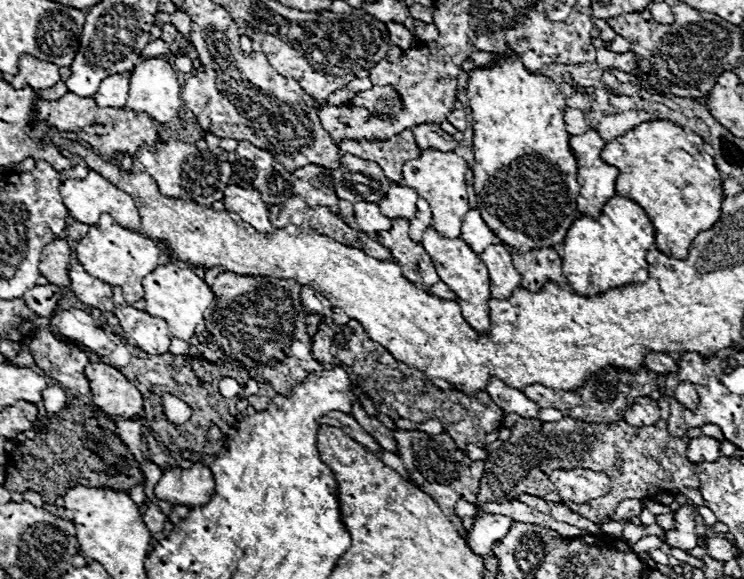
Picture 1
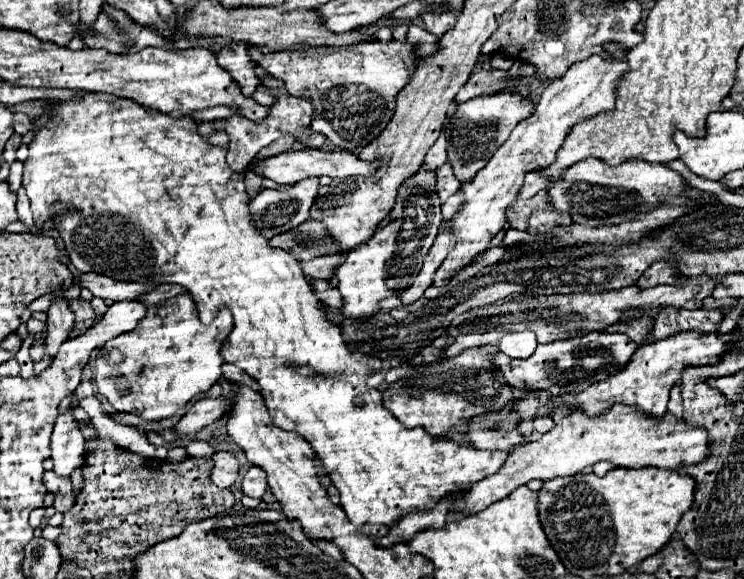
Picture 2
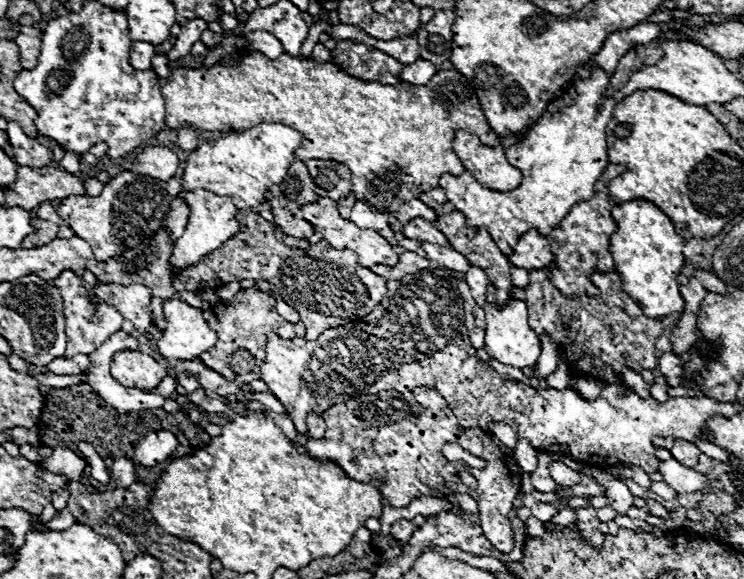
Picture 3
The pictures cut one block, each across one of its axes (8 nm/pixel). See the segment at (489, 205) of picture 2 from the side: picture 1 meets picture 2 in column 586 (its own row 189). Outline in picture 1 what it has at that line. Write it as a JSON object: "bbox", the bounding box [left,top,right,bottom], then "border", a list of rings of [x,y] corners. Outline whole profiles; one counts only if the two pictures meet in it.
{"bbox":[60,170,140,232],"border":[[[90,170],[84,180],[62,180],[60,182],[60,196],[64,200],[64,206],[66,206],[68,214],[76,222],[94,226],[98,222],[100,214],[108,212],[120,226],[124,226],[128,230],[134,230],[134,232],[140,228],[140,214],[136,210],[136,204],[134,204],[132,196],[118,190],[114,184],[110,184],[106,178],[102,178],[98,172]]]}

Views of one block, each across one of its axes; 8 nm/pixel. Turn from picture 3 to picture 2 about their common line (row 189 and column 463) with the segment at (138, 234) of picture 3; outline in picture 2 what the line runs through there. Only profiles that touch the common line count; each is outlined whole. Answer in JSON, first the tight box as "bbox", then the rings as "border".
{"bbox":[446,92,534,182],"border":[[[512,92],[482,96],[482,98],[474,98],[474,100],[460,104],[452,116],[452,126],[448,126],[448,130],[452,128],[452,134],[450,132],[446,134],[446,138],[452,140],[452,144],[448,144],[448,162],[452,164],[454,176],[460,182],[472,180],[476,172],[484,164],[488,164],[494,150],[508,138],[512,128],[520,120],[528,118],[532,112],[534,112],[534,106],[530,104],[530,100],[522,98],[520,94],[512,94]]]}

